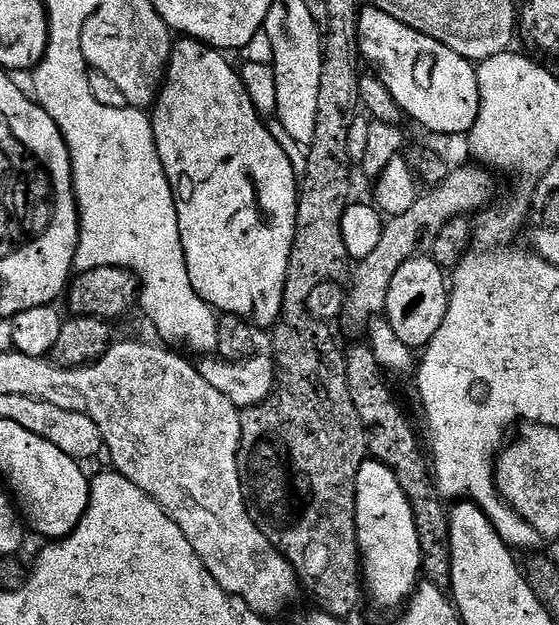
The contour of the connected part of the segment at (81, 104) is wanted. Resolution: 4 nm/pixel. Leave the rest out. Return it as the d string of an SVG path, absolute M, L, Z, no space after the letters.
M52 40L47 46L46 56L34 72L38 84L36 101L59 126L73 160L75 197L80 215L79 245L74 257L74 270L82 273L112 266L131 270L141 279L143 297L152 302L152 314L186 314L186 318L170 318L162 332L169 337L190 338L200 328L210 327L216 314L212 308L202 310L194 298L170 298L170 294L166 294L166 290L174 290L174 274L170 274L162 262L178 262L178 266L182 266L182 274L191 274L186 278L186 286L193 283L194 278L182 239L180 210L178 214L174 190L156 144L152 122L139 107L118 108L102 103L93 92L90 73L90 65L80 40Z

